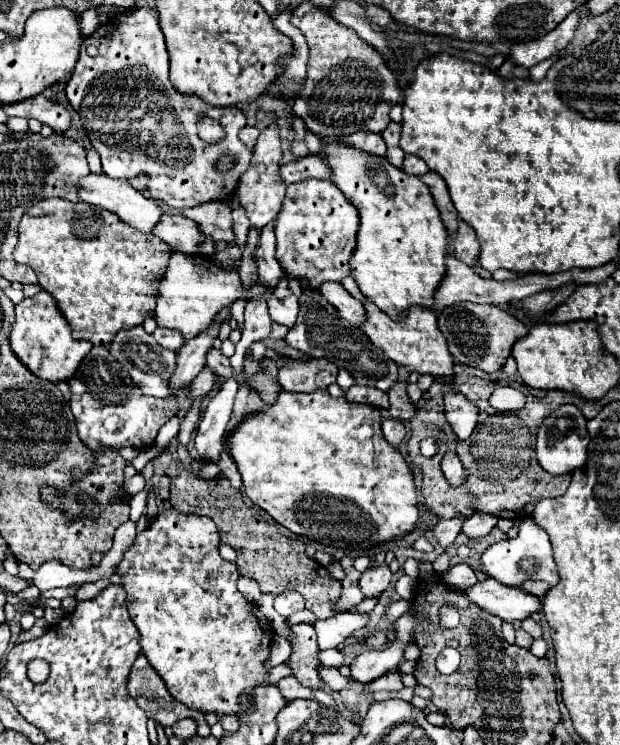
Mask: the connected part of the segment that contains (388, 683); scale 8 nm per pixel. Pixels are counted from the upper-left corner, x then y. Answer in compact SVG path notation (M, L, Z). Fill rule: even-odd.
M386 673L382 675L380 679L372 681L366 685L370 691L382 691L382 689L390 689L390 691L400 691L404 685L402 685L402 679L400 679L400 673Z

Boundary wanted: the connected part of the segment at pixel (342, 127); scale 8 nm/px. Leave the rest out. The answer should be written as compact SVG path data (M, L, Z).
M302 1L292 11L290 21L300 29L310 47L306 87L294 101L294 113L304 119L308 131L320 137L344 137L360 129L382 133L380 129L372 129L372 125L360 125L360 121L390 121L390 109L404 99L382 55L374 47L368 47L356 31L340 25L322 9L314 9L308 1Z

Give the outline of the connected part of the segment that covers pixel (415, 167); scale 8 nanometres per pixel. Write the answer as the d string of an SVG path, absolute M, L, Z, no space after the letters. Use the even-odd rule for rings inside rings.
M406 155L406 157L404 157L404 167L402 167L402 171L408 173L408 175L420 177L420 175L428 173L428 165L426 165L422 159L414 157L414 155Z

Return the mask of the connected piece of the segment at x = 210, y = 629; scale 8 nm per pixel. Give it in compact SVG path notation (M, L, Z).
M164 509L148 529L136 535L134 545L124 553L116 573L122 577L122 587L128 593L128 613L140 631L142 653L162 677L166 689L188 709L224 717L244 713L240 697L246 697L250 709L254 709L250 693L260 685L268 685L268 669L264 669L264 663L270 657L274 631L258 605L248 603L236 589L236 565L220 557L218 543L220 535L210 517Z

